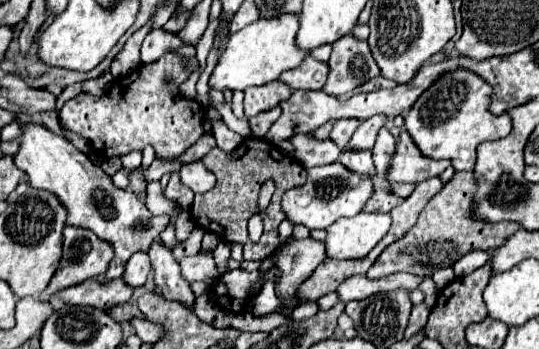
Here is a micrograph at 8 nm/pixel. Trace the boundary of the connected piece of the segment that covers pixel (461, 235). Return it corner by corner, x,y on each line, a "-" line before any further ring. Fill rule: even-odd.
457,171
449,183
425,205
421,211
415,227
399,241
391,243
371,265
367,271
369,279
381,279
385,275
407,271
415,275
433,275
437,269
451,267
455,261
459,261
463,255
481,249
481,251
493,251
499,245
503,245
513,233
521,229
515,221
501,221
501,223
489,223
479,221
473,217
473,203
475,203
475,191
477,191
477,179
473,171

